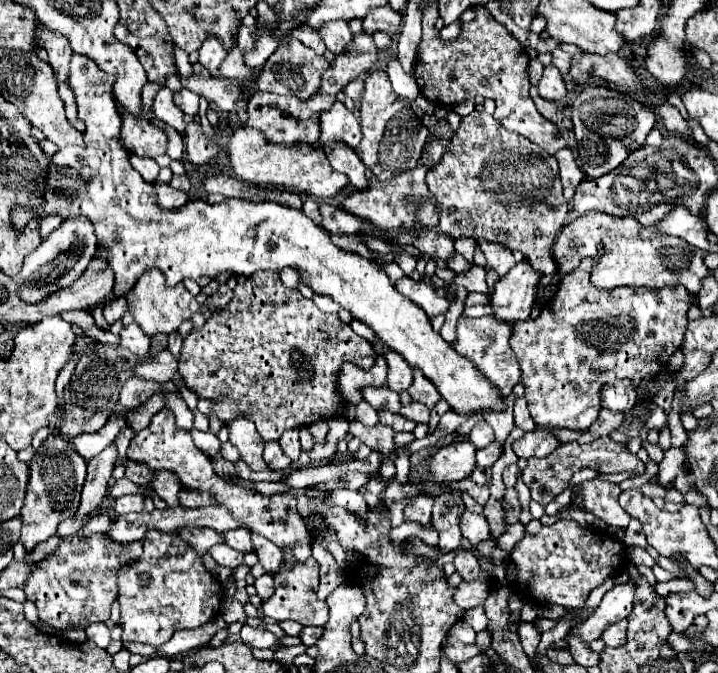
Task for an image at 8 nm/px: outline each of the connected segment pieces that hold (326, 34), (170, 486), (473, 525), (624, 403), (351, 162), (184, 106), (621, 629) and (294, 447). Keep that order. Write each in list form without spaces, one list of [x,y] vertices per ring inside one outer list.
[[[330,21],[330,25],[322,25],[320,37],[328,51],[340,55],[352,43],[352,31],[346,21]]]
[[[170,471],[154,473],[152,487],[156,489],[158,497],[160,497],[160,499],[162,499],[162,501],[164,501],[168,507],[174,507],[174,505],[178,505],[180,481],[178,481],[178,477],[174,477],[174,473],[170,473]]]
[[[464,511],[460,517],[460,531],[462,535],[472,543],[478,545],[490,537],[490,527],[484,515],[476,515],[470,511]]]
[[[614,381],[602,387],[602,407],[610,411],[626,411],[634,405],[634,383]]]
[[[332,145],[328,149],[324,149],[330,165],[336,171],[342,171],[344,175],[348,175],[350,183],[356,187],[356,191],[366,189],[368,185],[368,177],[366,177],[366,167],[364,163],[358,159],[358,155],[354,151],[350,151],[350,147],[346,145]]]
[[[182,89],[174,93],[174,103],[186,113],[186,115],[196,115],[198,113],[198,101],[200,97],[188,89]]]
[[[626,619],[614,623],[614,625],[610,625],[610,627],[602,633],[602,641],[604,641],[608,647],[620,647],[620,645],[624,645],[626,629],[628,629],[628,621],[626,621]]]
[[[290,429],[280,437],[280,447],[282,451],[292,459],[298,461],[300,455],[300,439],[298,439],[298,429]]]

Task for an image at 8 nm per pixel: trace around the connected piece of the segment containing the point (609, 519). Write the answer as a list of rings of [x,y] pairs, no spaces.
[[[602,479],[586,481],[580,485],[580,491],[572,495],[570,505],[604,519],[608,525],[628,527],[630,517],[618,503],[620,491],[622,489],[618,487],[618,483],[610,483]]]

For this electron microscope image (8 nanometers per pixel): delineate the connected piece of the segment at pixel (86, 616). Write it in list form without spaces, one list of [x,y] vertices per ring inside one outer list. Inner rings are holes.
[[[78,533],[62,537],[58,549],[34,565],[34,573],[30,573],[30,577],[26,579],[26,585],[24,585],[26,599],[36,603],[40,621],[44,621],[56,629],[78,629],[78,627],[86,629],[92,623],[108,621],[110,605],[118,597],[118,583],[116,583],[118,571],[120,571],[120,567],[134,563],[134,559],[140,559],[142,553],[142,542],[116,543],[116,541],[110,541],[110,537],[106,537],[104,533],[96,533],[92,537],[80,537]]]

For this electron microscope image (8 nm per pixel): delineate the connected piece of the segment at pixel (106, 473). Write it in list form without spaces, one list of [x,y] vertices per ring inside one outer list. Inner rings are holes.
[[[110,445],[108,449],[104,449],[98,457],[94,457],[88,463],[88,475],[86,475],[86,483],[82,489],[82,501],[80,501],[76,515],[84,517],[84,515],[94,513],[100,507],[102,499],[106,497],[112,471],[116,467],[116,459],[118,459],[118,449],[116,445]]]

